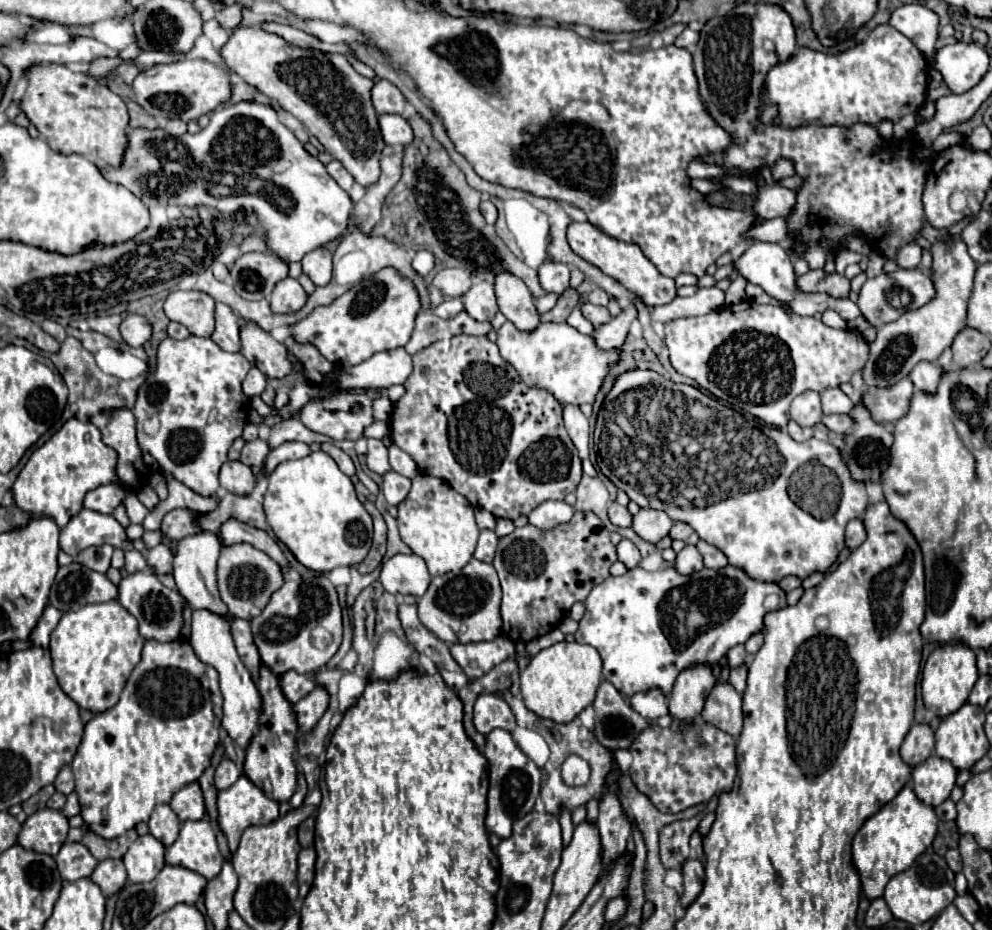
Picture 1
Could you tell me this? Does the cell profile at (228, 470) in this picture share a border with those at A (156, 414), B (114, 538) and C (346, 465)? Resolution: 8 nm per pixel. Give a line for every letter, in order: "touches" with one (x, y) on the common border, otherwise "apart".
A: touches (218, 475)
B: apart
C: apart

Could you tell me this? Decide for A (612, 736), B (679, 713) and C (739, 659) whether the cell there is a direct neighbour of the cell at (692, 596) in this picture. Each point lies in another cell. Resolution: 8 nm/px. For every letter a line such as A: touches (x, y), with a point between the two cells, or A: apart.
A: touches (616, 688)
B: touches (686, 669)
C: touches (732, 647)

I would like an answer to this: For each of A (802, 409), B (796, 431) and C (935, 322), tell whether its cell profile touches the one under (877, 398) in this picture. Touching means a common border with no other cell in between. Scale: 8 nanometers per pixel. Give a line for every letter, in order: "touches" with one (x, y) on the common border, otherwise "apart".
A: apart
B: apart
C: touches (887, 387)

